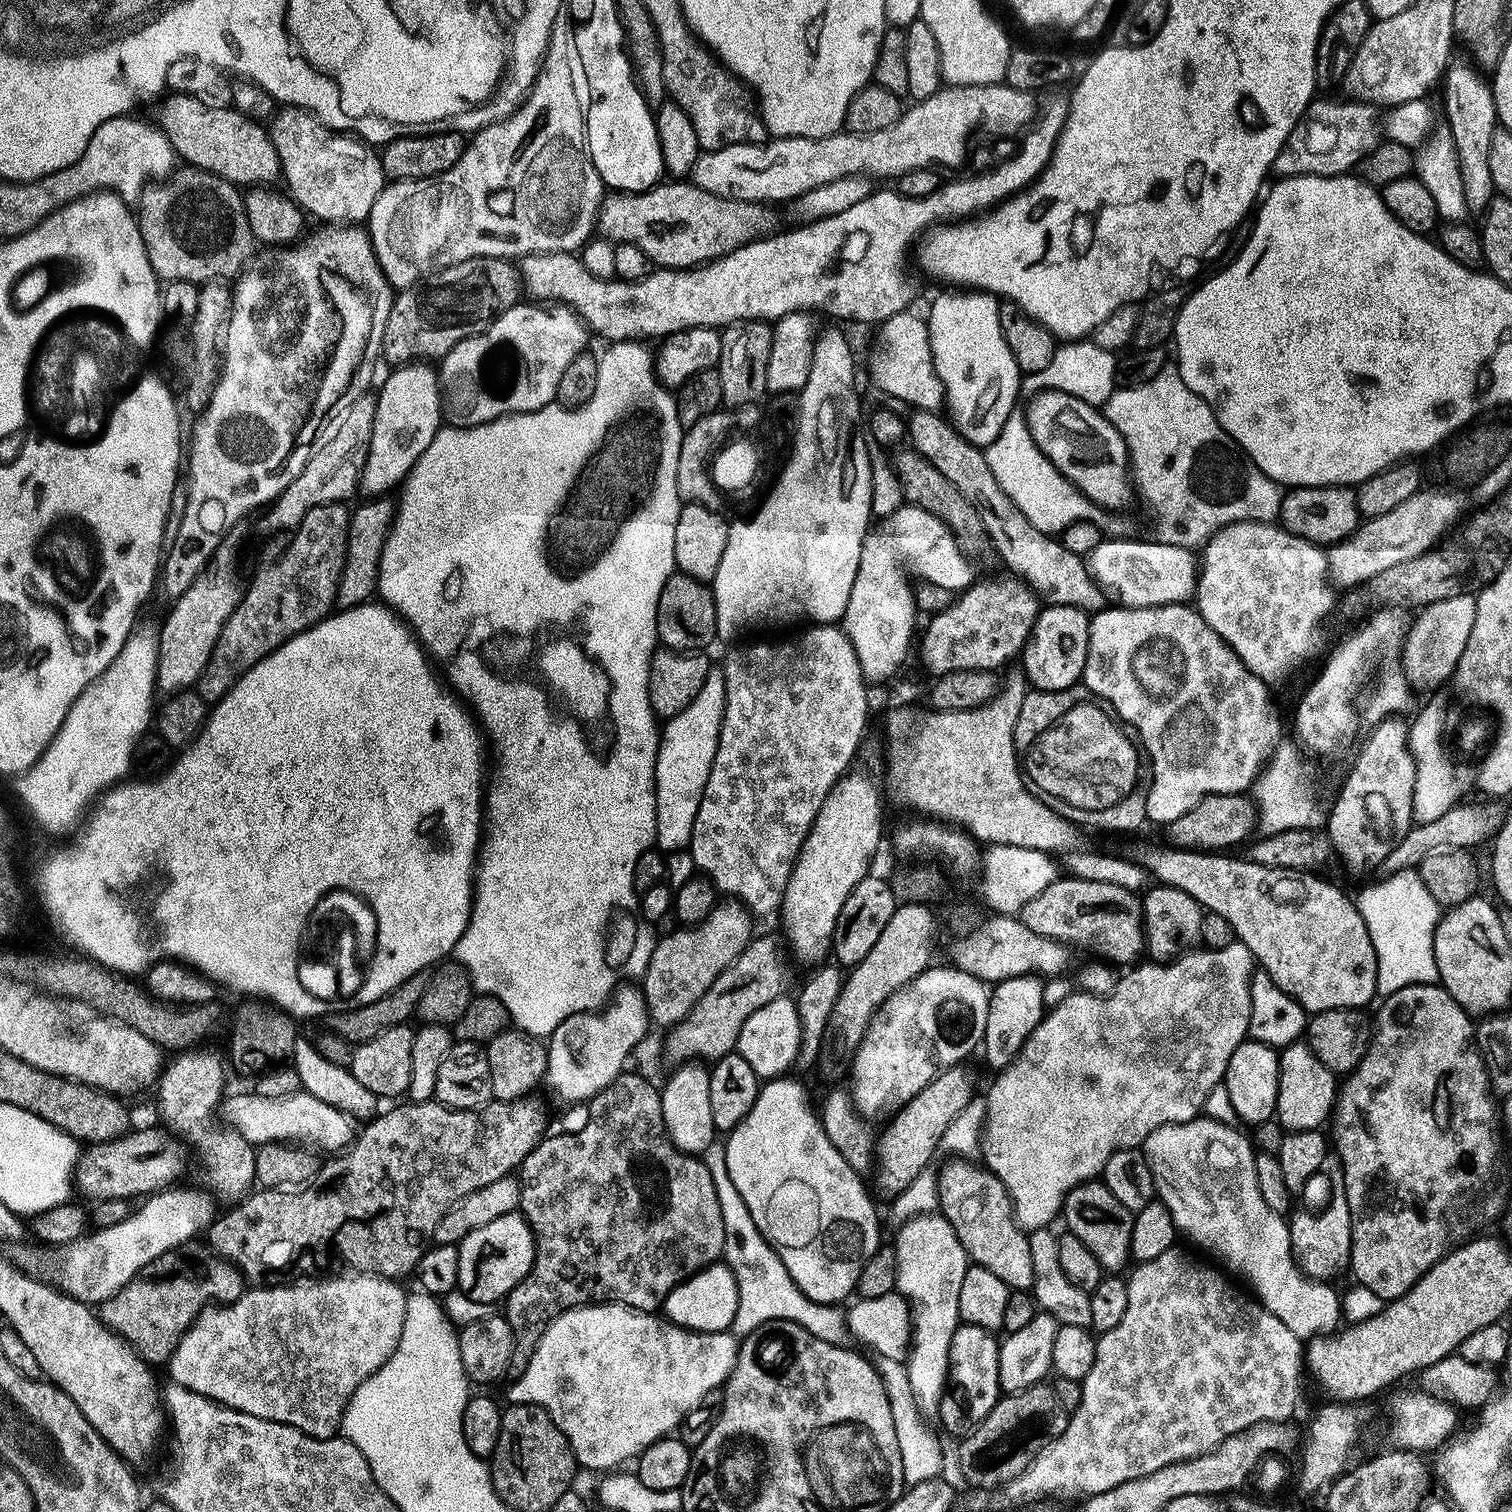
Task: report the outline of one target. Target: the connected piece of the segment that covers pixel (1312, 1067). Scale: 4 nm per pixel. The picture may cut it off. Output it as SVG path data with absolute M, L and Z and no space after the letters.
M1308 1043L1287 1044L1282 1049L1275 1115L1275 1119L1280 1121L1281 1128L1288 1132L1323 1129L1329 1123L1336 1107L1337 1095L1338 1076L1315 1057Z

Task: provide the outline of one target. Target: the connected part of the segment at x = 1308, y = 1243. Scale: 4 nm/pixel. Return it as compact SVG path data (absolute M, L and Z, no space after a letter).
M1338 1166L1329 1167L1328 1201L1321 1212L1291 1213L1288 1220L1288 1233L1292 1243L1292 1258L1297 1268L1312 1280L1331 1281L1340 1271L1349 1267L1352 1259L1352 1223L1350 1206L1346 1202L1344 1172Z

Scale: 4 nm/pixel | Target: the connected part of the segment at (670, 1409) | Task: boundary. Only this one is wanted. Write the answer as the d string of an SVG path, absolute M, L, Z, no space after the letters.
M585 1304L582 1308L572 1308L569 1312L563 1312L558 1319L552 1321L536 1344L534 1354L521 1376L515 1377L508 1388L508 1404L537 1404L542 1406L554 1418L558 1430L566 1434L570 1446L576 1455L576 1463L581 1469L593 1468L599 1474L607 1473L609 1470L619 1469L624 1466L628 1459L639 1457L644 1449L650 1447L656 1440L663 1440L669 1434L675 1433L686 1414L710 1394L710 1390L721 1387L727 1381L732 1367L736 1365L736 1353L738 1351L737 1337L732 1337L731 1331L722 1332L694 1332L690 1328L684 1328L681 1324L673 1324L667 1318L661 1318L656 1314L646 1312L634 1312L630 1308L623 1308L621 1304Z

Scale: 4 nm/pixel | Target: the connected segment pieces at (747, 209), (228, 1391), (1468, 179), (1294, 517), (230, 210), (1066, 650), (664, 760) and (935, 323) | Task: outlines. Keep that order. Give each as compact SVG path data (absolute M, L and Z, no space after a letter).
M661 182L655 188L644 192L617 192L605 195L600 203L600 212L596 215L595 231L603 239L616 244L630 243L642 250L653 265L660 268L695 268L730 254L736 248L752 240L761 239L777 227L776 216L771 207L763 203L748 203L719 197L709 190L699 188L693 182Z
M353 1271L352 1276L328 1276L325 1280L312 1280L316 1278L300 1278L297 1284L280 1282L275 1286L256 1286L245 1290L233 1304L209 1306L196 1317L196 1321L186 1330L186 1334L178 1342L172 1359L166 1365L171 1379L190 1390L194 1394L209 1396L219 1404L225 1404L246 1414L254 1414L254 1418L266 1418L270 1422L282 1422L302 1430L308 1436L317 1436L323 1440L335 1437L341 1431L344 1423L344 1411L358 1386L366 1382L366 1378L373 1376L394 1354L398 1346L398 1338L402 1330L404 1315L409 1306L409 1301L404 1300L404 1292L399 1288L399 1283L383 1276L374 1276L367 1272Z
M1453 59L1444 71L1444 116L1448 119L1448 132L1452 135L1450 147L1457 151L1458 168L1462 174L1463 189L1472 214L1483 213L1496 192L1490 174L1490 140L1498 127L1496 100L1492 96L1492 85L1483 80L1481 69L1473 66L1467 59Z
M1325 484L1322 488L1292 486L1280 497L1279 527L1317 546L1331 546L1346 539L1361 523L1356 493L1348 486L1338 484Z
M177 167L171 176L148 185L139 198L140 237L150 258L150 266L161 281L185 280L205 286L211 280L228 280L240 275L254 255L254 237L246 218L241 189L201 168Z
M1057 604L1041 607L1022 653L1022 671L1029 685L1038 692L1066 692L1075 689L1084 675L1092 630L1089 613L1080 608Z
M720 670L709 671L706 682L702 682L702 690L698 690L698 698L682 710L682 714L667 717L665 726L660 732L660 745L656 751L656 838L655 843L665 853L671 854L679 848L687 849L692 842L694 818L698 814L698 806L702 802L702 794L714 762L715 750L718 749L719 732L726 710L726 682Z
M944 290L926 313L934 370L944 387L952 425L972 444L987 446L998 438L1006 418L1017 411L1022 373L1002 338L1001 301L983 290Z

